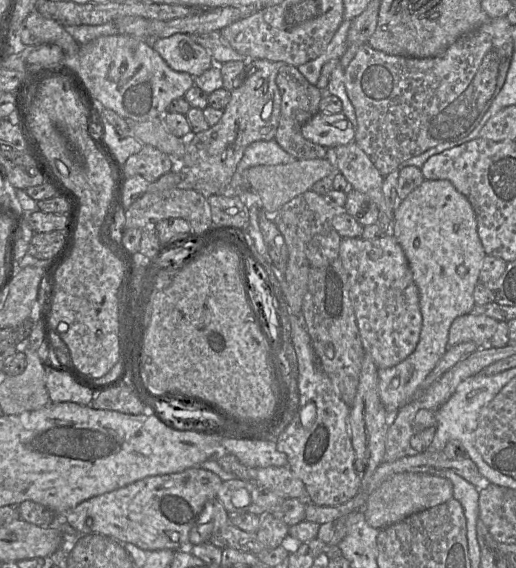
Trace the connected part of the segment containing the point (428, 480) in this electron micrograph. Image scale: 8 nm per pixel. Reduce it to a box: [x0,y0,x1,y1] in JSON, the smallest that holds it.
[364,472,453,529]

